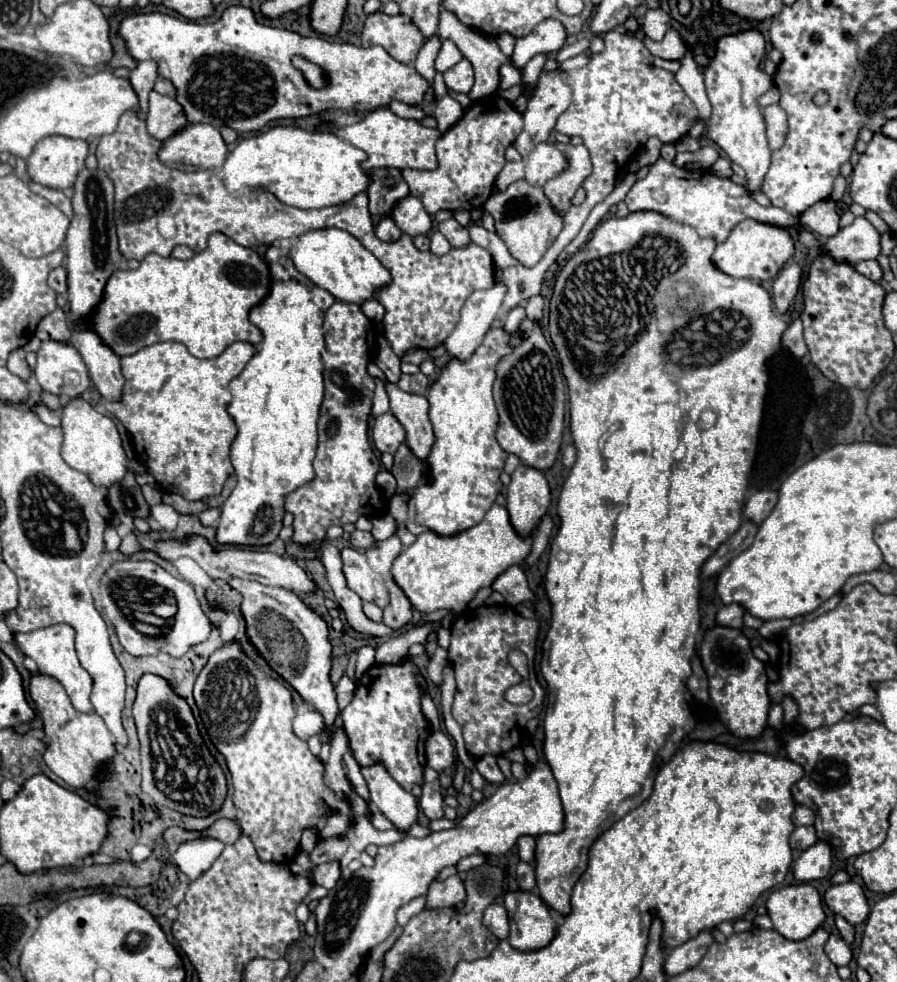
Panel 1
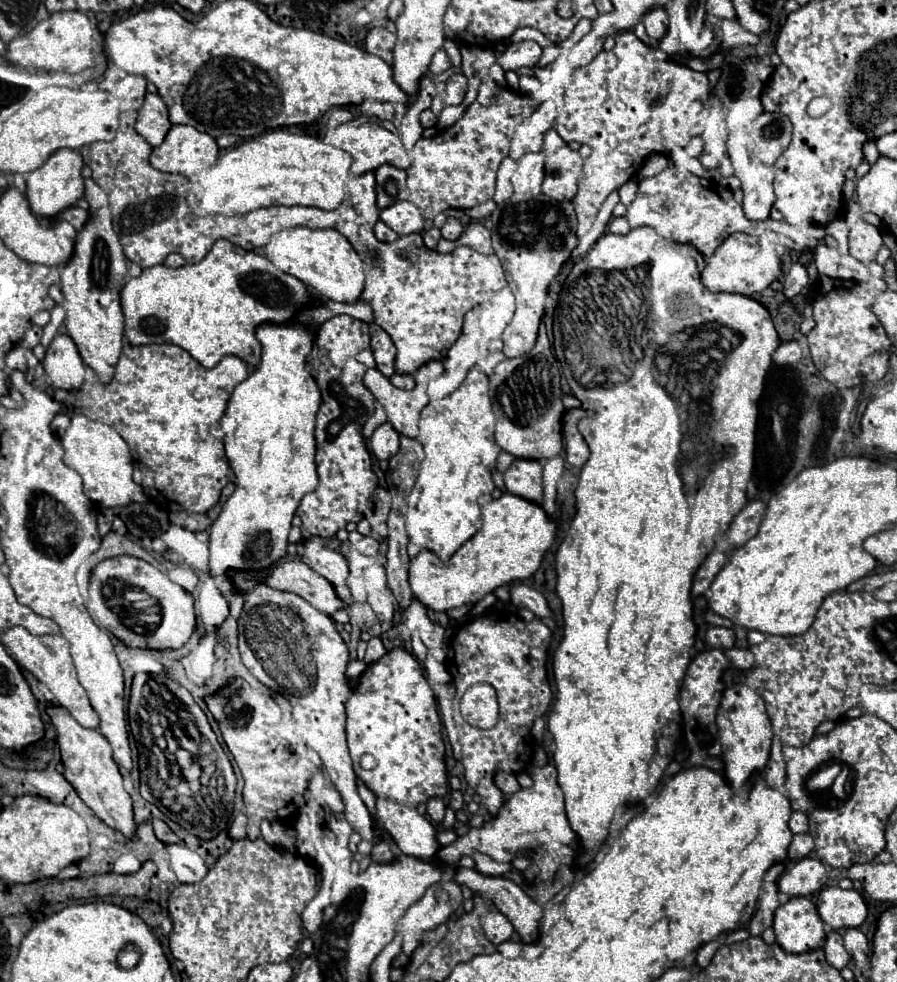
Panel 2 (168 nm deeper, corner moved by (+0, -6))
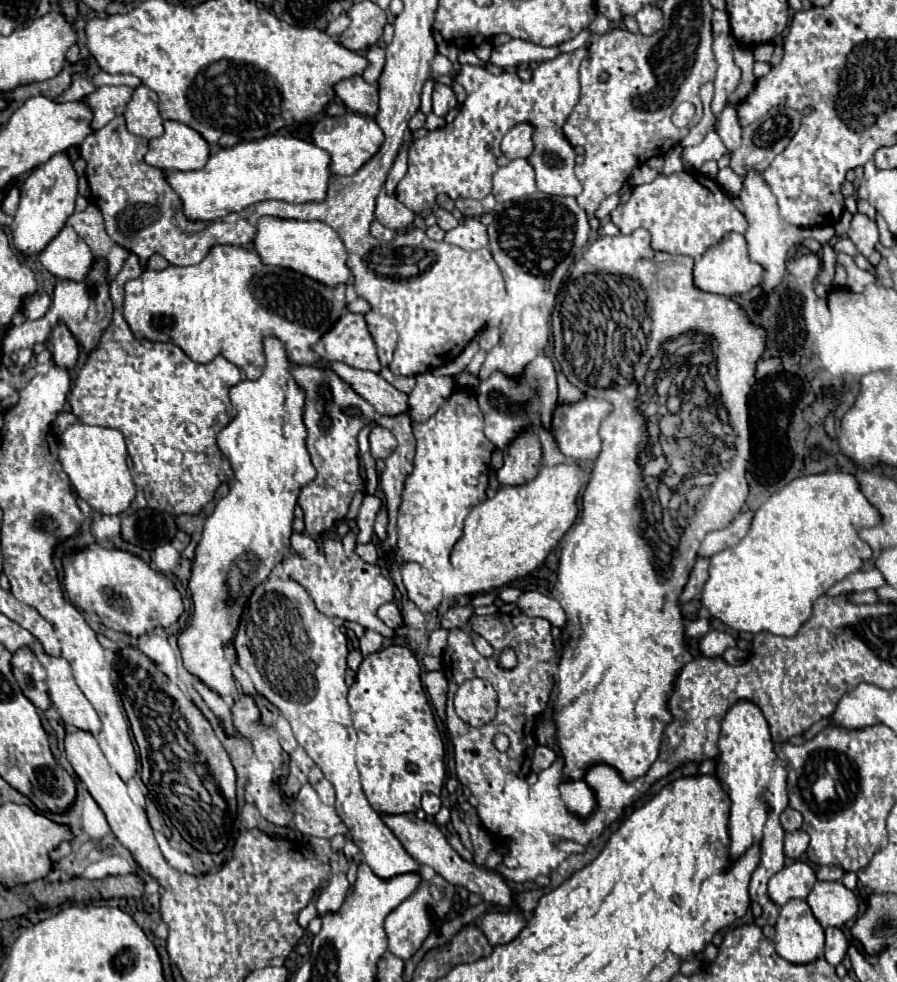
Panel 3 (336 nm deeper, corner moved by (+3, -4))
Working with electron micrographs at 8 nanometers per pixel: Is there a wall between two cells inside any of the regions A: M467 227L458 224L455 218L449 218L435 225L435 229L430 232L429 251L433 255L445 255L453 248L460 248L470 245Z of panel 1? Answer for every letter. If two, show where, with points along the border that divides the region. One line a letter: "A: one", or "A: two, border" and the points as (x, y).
A: two, border (435, 229), (444, 237), (453, 247)

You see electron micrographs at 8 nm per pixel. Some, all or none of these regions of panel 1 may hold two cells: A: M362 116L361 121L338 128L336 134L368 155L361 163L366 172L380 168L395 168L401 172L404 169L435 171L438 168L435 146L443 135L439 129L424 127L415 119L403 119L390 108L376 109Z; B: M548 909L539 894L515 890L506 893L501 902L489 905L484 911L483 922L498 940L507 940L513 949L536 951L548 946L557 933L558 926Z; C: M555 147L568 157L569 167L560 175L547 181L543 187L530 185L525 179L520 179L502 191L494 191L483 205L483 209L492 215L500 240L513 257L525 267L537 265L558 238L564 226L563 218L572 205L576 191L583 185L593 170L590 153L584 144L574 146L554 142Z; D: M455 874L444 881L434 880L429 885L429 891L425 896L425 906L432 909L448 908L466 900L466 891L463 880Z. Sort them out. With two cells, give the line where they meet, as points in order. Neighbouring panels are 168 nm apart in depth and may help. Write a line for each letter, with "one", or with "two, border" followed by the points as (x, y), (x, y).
A: one
B: two, border (501, 902), (507, 913), (507, 939)
C: two, border (543, 187), (543, 194), (551, 208), (559, 216), (563, 217)
D: one

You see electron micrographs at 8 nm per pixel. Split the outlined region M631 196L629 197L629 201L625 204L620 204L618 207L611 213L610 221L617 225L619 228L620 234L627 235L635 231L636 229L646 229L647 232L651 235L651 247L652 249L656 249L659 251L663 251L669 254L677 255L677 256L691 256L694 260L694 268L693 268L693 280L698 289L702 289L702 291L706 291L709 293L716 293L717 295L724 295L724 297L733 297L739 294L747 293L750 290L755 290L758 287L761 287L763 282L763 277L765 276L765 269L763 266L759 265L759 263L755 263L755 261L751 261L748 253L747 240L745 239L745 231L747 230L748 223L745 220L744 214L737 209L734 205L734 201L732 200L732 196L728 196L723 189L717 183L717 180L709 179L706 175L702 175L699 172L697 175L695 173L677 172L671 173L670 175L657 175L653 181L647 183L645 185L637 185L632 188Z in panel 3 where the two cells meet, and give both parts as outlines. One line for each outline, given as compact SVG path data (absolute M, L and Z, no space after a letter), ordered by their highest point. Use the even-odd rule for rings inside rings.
M677 172L670 175L657 175L653 181L645 185L637 185L632 188L629 201L620 204L611 213L610 221L617 225L620 234L627 235L636 229L646 229L651 235L651 247L659 251L677 256L691 256L693 260L699 259L709 247L719 243L728 233L745 234L748 223L744 214L737 209L732 200L717 183L717 180L709 179L699 172L695 173Z
M728 233L719 243L709 247L699 259L694 260L693 280L698 289L724 297L733 297L761 287L765 269L751 261L744 234Z

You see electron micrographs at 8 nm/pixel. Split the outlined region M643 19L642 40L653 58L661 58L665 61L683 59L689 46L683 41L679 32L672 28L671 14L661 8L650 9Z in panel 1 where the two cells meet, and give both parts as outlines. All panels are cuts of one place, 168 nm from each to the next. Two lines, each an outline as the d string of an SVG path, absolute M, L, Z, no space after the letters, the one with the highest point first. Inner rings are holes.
M661 8L650 9L643 18L641 33L654 41L662 41L666 33L672 28L671 14Z
M670 28L662 41L654 41L649 37L642 37L642 40L648 51L652 53L653 58L661 58L665 59L665 61L680 61L689 48L679 32L674 28Z

